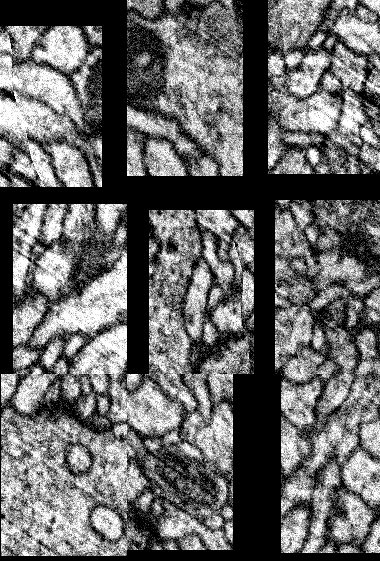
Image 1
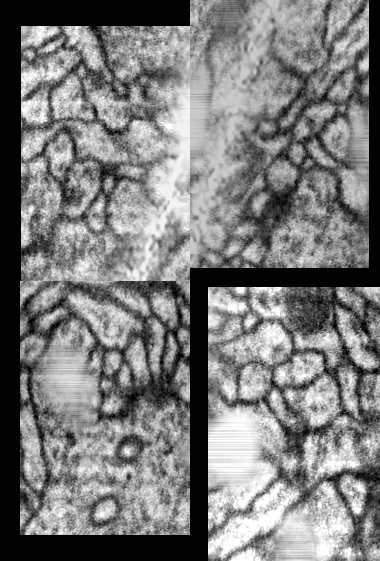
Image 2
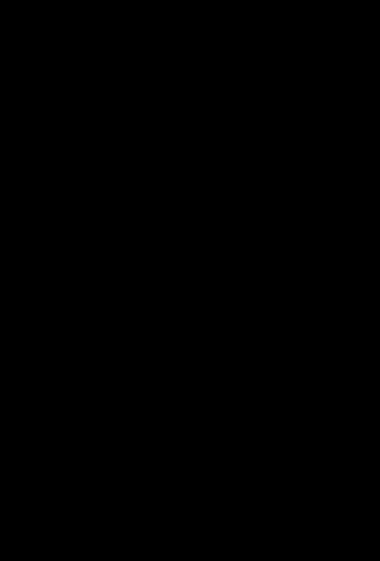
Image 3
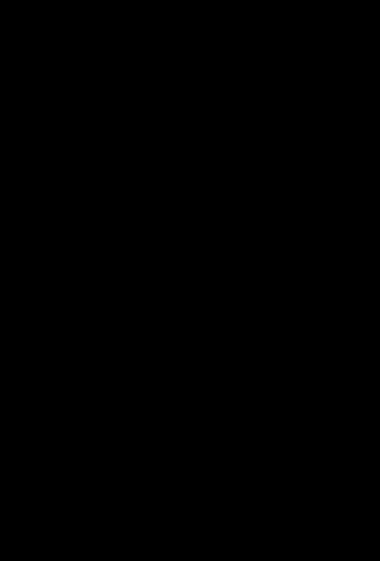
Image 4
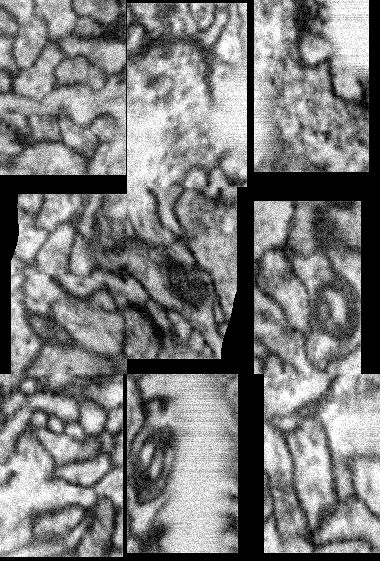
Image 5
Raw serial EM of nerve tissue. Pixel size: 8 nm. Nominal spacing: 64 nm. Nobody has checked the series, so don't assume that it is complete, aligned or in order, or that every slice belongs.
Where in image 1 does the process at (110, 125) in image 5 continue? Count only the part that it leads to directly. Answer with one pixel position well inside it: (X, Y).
(352, 115)

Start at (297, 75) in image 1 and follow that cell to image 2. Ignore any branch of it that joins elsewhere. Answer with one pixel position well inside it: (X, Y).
(116, 113)

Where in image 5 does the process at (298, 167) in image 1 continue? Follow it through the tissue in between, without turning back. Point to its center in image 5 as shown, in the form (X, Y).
(93, 547)

